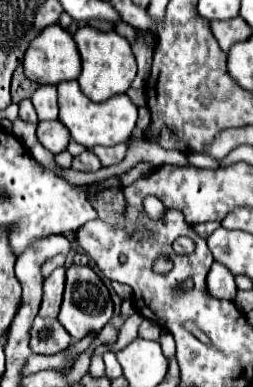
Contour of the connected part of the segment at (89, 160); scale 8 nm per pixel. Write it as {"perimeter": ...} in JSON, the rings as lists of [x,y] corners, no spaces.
{"perimeter":[[[84,151],[76,159],[72,159],[72,167],[76,171],[98,171],[102,165],[100,165],[100,159],[92,151]]]}

